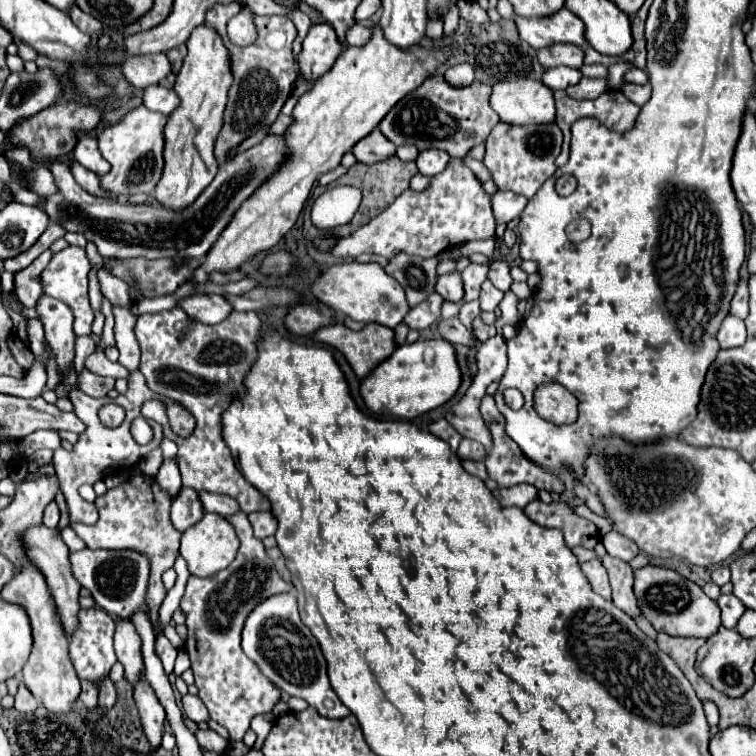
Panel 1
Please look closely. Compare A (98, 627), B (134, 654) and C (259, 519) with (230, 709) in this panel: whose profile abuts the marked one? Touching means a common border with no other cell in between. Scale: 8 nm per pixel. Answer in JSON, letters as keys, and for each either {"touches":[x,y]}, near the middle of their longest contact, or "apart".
{"A":"apart","B":"apart","C":{"touches":[252,528]}}

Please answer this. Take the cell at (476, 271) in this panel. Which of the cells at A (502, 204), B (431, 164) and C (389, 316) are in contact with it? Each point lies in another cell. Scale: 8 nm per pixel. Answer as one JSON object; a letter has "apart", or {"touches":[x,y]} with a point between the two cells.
{"A":"apart","B":"apart","C":"apart"}

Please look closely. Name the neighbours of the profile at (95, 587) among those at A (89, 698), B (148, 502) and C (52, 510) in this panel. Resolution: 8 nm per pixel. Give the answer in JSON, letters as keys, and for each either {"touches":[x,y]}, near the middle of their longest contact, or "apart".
{"A":"apart","B":{"touches":[141,552]},"C":"apart"}

